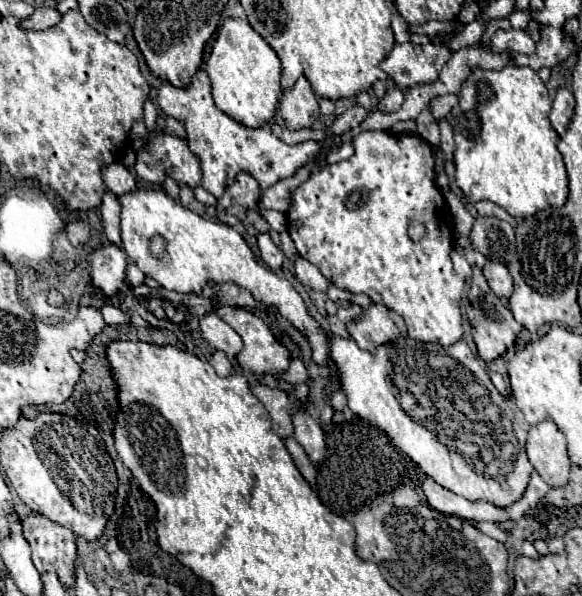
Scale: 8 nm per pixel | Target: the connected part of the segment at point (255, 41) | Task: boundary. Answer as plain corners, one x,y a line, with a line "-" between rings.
226,18
220,26
206,72
212,80
216,106
236,122
258,128
274,118
280,98
280,60
268,42
244,18

